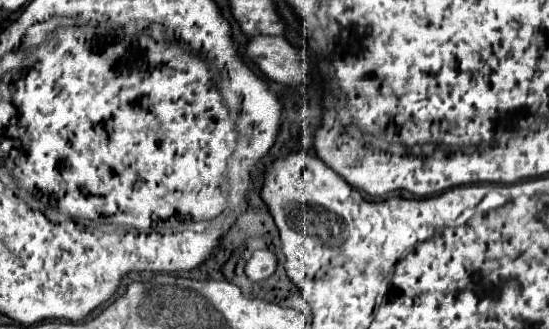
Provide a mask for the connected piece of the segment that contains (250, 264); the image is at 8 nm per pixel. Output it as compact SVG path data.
M267 249L255 251L245 265L245 275L251 281L261 281L261 279L267 279L275 271L275 265L277 265L277 261L271 251L267 251Z

